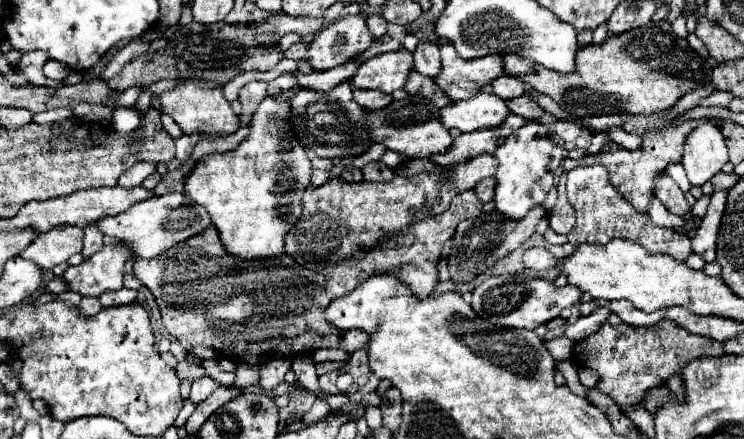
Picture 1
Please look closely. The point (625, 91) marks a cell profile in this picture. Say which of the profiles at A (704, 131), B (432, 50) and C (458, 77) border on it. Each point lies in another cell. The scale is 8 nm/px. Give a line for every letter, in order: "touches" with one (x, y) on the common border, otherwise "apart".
A: apart
B: apart
C: touches (503, 64)

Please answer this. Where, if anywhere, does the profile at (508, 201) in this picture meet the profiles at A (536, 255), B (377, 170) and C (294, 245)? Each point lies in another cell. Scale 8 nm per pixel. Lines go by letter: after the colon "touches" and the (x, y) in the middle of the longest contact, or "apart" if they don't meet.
A: apart
B: apart
C: touches (495, 163)

